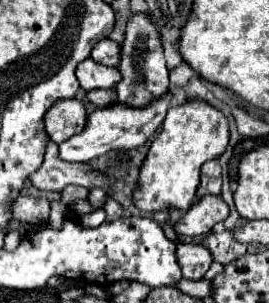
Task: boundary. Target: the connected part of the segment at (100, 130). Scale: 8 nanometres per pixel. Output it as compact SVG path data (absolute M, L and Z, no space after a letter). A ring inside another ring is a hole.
M166 94L166 98L160 98L140 110L132 110L124 104L114 104L110 108L94 110L88 116L84 130L60 144L60 158L68 160L68 162L90 162L92 158L104 156L114 150L130 150L130 148L142 146L164 122L164 116L168 110L168 100L170 100L170 94Z

